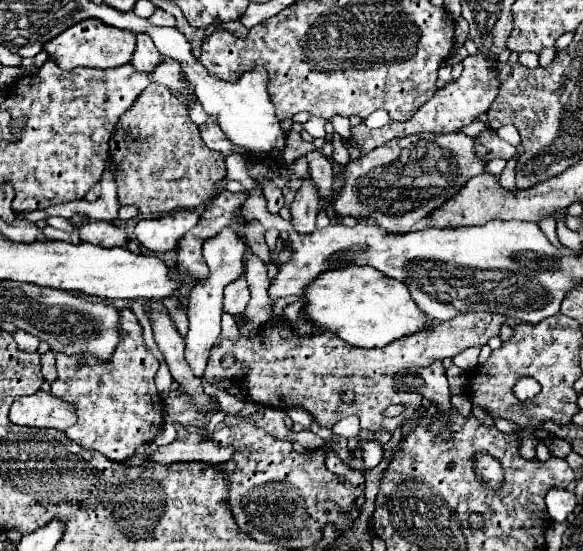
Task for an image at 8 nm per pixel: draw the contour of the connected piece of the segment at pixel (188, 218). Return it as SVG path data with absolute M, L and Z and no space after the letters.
M180 209L180 211L172 211L164 217L142 219L134 227L134 235L136 235L136 241L142 247L146 247L148 251L166 253L166 251L176 249L180 237L196 225L198 217L200 215L196 211Z

